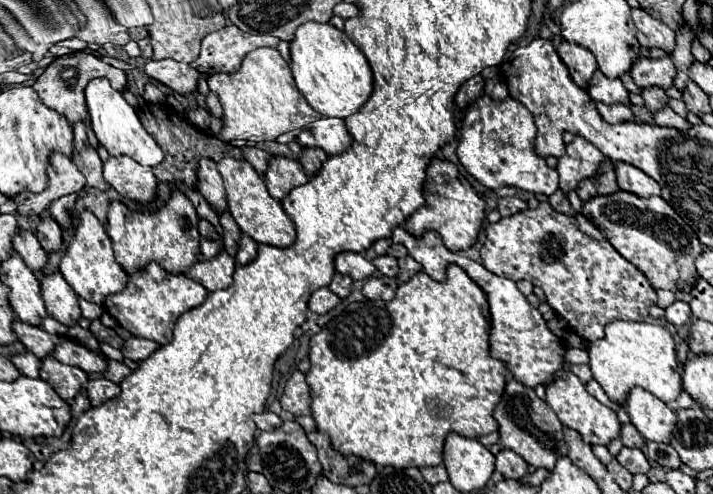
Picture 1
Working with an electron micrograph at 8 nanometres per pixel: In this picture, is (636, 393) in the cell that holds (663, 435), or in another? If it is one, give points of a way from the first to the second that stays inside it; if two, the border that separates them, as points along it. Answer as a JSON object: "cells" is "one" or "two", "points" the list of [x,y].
{"cells":"one","points":[[658,429],[650,406]]}

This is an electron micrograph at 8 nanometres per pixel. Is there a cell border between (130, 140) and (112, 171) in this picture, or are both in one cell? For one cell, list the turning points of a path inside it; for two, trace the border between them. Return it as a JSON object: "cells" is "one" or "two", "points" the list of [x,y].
{"cells":"two","points":[[111,157],[127,155],[133,158],[135,162],[138,162],[143,166],[150,166],[153,169]]}

